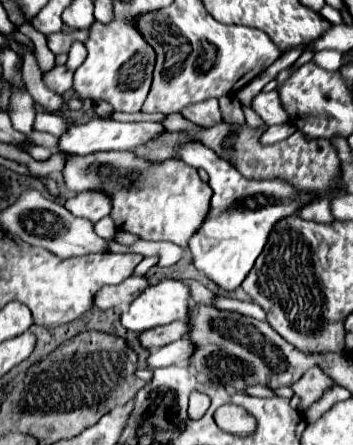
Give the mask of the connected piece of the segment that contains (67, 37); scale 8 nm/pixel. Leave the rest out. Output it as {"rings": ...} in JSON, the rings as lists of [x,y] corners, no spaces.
{"rings":[[[90,28],[81,29],[73,32],[57,32],[57,34],[49,34],[47,36],[47,46],[53,54],[68,53],[71,42],[79,40],[83,43],[88,39]]]}

